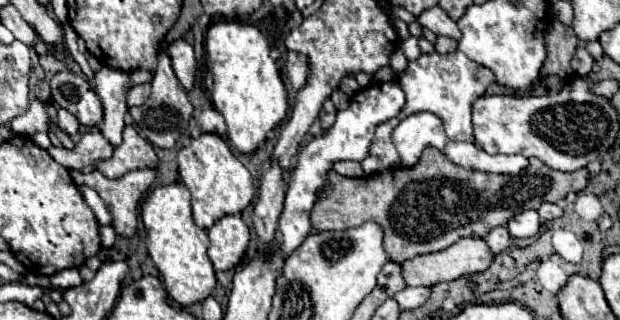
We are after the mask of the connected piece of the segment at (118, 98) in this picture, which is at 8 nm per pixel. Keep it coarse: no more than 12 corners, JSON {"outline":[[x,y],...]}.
{"outline":[[102,67],[94,89],[104,107],[100,133],[118,147],[126,127],[130,73]]}

